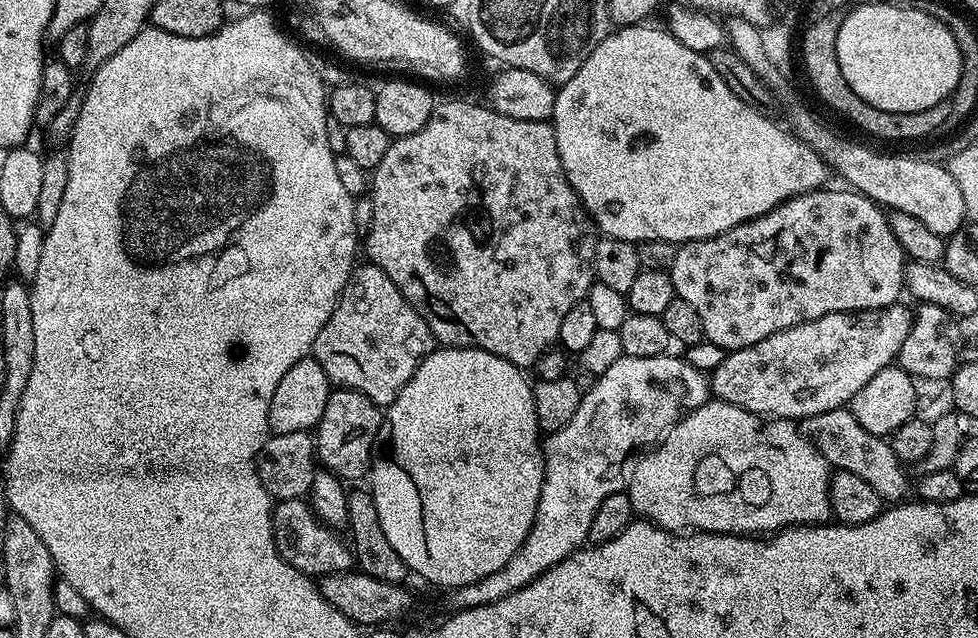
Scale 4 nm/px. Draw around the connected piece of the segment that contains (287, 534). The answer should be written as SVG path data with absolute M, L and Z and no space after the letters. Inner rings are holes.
M281 500L273 507L272 510L272 537L274 538L274 546L278 550L278 554L286 562L290 562L290 566L294 566L294 570L298 570L303 576L311 576L313 578L323 578L329 576L331 572L350 572L354 568L354 553L350 547L349 541L331 524L325 524L315 512L312 511L311 503L299 500Z

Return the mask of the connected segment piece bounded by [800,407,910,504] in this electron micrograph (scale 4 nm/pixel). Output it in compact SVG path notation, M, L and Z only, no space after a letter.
M835 408L823 414L812 415L800 422L800 429L833 469L858 474L887 503L896 504L907 497L905 495L910 492L910 480L908 484L905 467L894 454L891 443L883 437L870 434L864 426L859 425L851 409Z

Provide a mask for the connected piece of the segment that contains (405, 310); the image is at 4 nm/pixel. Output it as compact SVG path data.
M371 262L362 264L353 267L352 277L340 293L330 322L322 326L311 355L333 385L361 392L377 406L387 406L398 398L402 386L410 382L414 370L433 351L434 337L384 271Z

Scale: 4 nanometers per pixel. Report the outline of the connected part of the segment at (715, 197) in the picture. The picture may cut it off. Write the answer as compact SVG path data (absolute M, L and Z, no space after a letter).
M648 22L629 24L609 32L608 37L590 54L590 58L586 58L586 62L578 66L578 74L574 74L570 82L556 88L556 102L550 123L556 132L558 158L570 186L578 194L593 224L603 235L622 238L635 245L642 240L661 240L677 246L689 244L695 240L714 238L734 226L774 210L792 196L817 191L829 183L828 165L809 144L801 144L799 138L787 127L779 128L770 117L759 112L759 107L738 98L734 90L726 86L722 78L718 78L718 70L710 66L705 53L682 46L682 42L678 42L678 38L674 38L671 32L663 27L651 28L650 25Z

